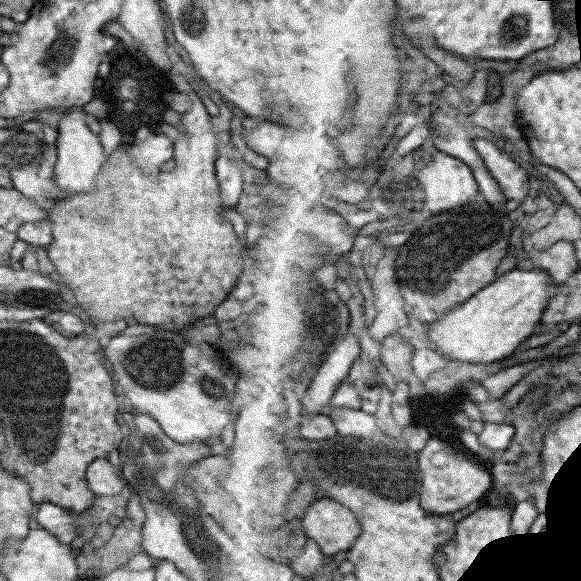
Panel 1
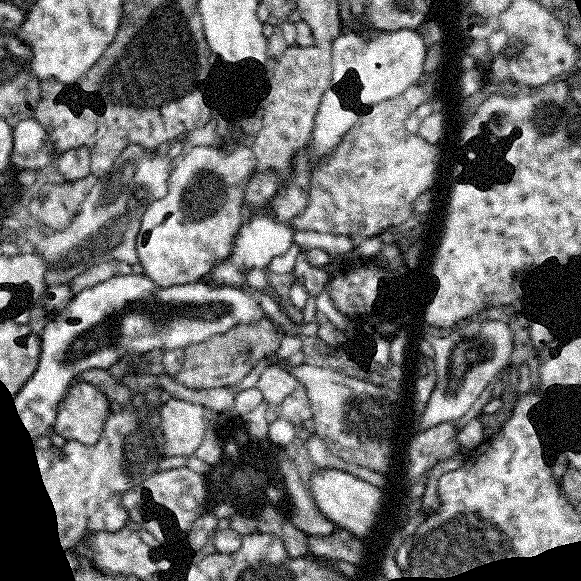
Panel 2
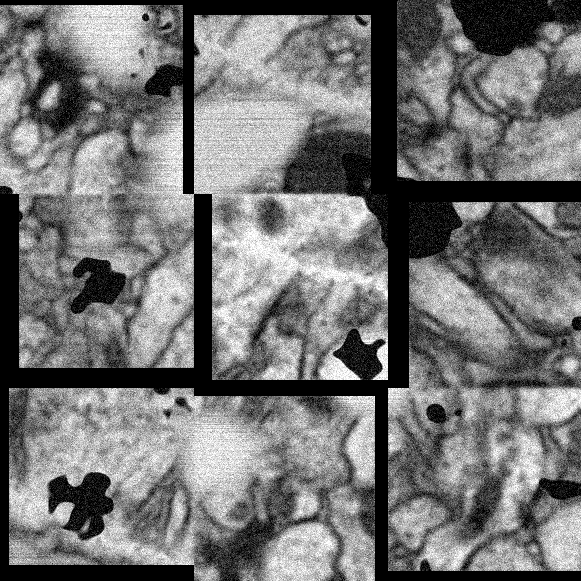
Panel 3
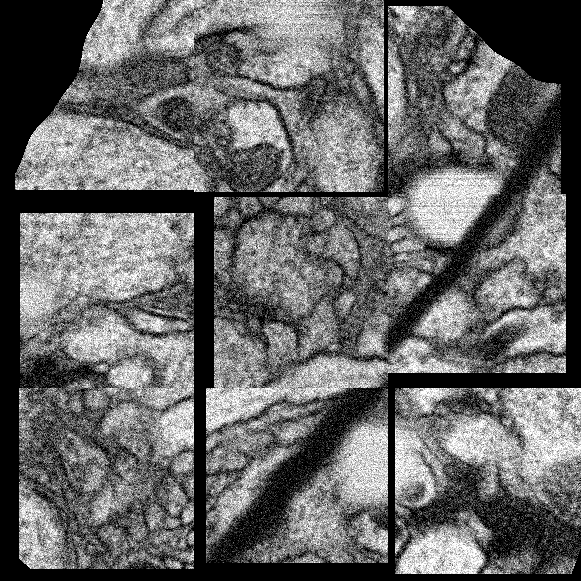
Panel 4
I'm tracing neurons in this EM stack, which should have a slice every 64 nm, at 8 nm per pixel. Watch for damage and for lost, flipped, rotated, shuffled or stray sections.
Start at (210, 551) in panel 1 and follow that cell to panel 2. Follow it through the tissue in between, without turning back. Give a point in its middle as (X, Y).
(104, 229)

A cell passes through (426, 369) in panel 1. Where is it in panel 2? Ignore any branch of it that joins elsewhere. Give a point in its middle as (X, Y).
(281, 433)

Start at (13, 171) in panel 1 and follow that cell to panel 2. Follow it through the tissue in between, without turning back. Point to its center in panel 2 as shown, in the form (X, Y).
(395, 5)

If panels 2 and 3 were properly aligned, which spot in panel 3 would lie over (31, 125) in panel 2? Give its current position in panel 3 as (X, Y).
(313, 499)

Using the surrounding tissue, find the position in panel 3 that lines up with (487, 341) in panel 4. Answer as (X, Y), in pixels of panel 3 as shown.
(465, 524)

